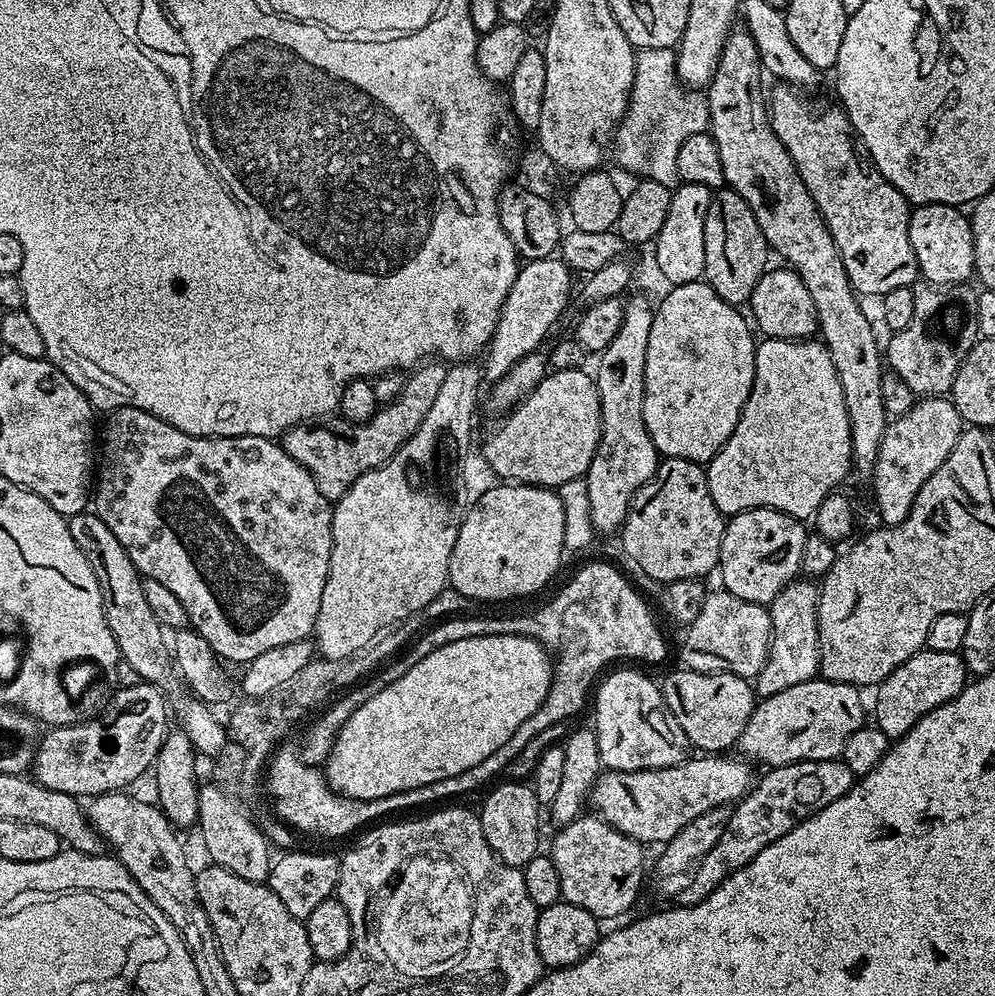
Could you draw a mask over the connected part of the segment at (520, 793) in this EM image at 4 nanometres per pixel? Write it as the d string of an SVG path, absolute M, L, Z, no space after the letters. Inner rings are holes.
M508 782L497 783L492 793L484 800L484 805L478 808L482 834L486 834L486 842L490 850L503 864L511 868L523 870L526 862L541 851L540 848L540 812L542 805L534 794L531 783Z

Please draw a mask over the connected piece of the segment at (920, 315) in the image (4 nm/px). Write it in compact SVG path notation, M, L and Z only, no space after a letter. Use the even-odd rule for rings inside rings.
M921 279L912 285L914 294L914 318L906 330L891 333L888 348L886 344L886 364L891 372L898 374L910 390L925 396L944 396L951 393L952 383L970 350L978 339L978 322L976 321L977 293L968 289L967 283L962 284L931 284Z

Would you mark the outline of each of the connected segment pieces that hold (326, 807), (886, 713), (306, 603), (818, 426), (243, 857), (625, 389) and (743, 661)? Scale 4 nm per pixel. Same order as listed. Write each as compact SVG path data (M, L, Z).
M588 564L585 568L578 569L573 574L572 580L566 581L561 586L560 593L549 604L534 609L529 616L468 615L457 614L433 623L407 651L397 655L391 662L385 663L382 670L367 677L351 690L345 691L331 705L325 707L317 715L317 718L319 717L317 722L306 732L302 750L300 749L301 760L313 766L323 765L332 750L337 733L349 720L351 714L354 714L354 710L362 706L362 702L374 698L374 694L378 694L390 682L398 682L398 678L402 678L402 674L406 674L406 670L414 666L414 662L426 658L426 654L430 654L435 648L441 648L462 638L514 634L515 636L532 636L540 641L548 649L554 661L552 685L542 706L538 706L538 710L534 710L534 714L530 714L530 718L526 718L526 722L522 722L522 726L514 730L506 746L498 746L498 750L494 750L494 754L490 754L486 762L478 762L478 766L470 766L470 770L454 778L446 778L409 792L399 792L377 800L355 800L349 796L342 796L332 789L325 779L316 786L316 800L296 802L297 832L336 840L339 836L350 835L351 832L359 833L365 826L384 818L379 818L379 816L384 816L387 812L396 812L399 808L416 808L419 804L432 804L435 800L446 799L447 796L460 796L463 792L472 792L475 788L482 787L487 780L495 781L497 779L495 776L507 769L514 754L523 750L526 742L530 742L535 736L542 734L542 730L550 726L565 723L569 719L567 716L574 715L583 706L584 699L587 696L589 699L594 681L601 675L600 667L603 664L608 664L611 660L632 662L628 661L632 659L656 664L668 652L668 644L664 641L664 636L660 633L660 628L656 625L647 602L636 593L635 586L612 564Z
M921 650L906 658L875 689L875 727L890 738L905 736L927 712L950 702L964 688L970 673L964 667L960 652L929 652Z
M113 408L107 413L107 416L108 421L105 422L104 428L102 424L102 439L98 444L98 471L94 476L94 511L96 515L102 518L102 522L106 522L106 526L110 526L111 532L114 533L114 538L118 538L118 542L122 542L126 554L130 554L130 562L134 562L134 566L140 571L141 577L148 577L157 582L162 582L163 586L166 586L174 594L175 598L178 598L183 609L186 610L189 625L210 644L224 662L233 660L237 666L243 666L249 660L258 658L258 654L266 654L266 650L274 650L274 646L286 646L286 642L309 639L313 635L316 626L318 610L322 606L322 590L326 586L326 574L330 570L332 510L334 507L333 501L325 498L322 490L318 490L318 482L314 482L314 478L309 472L298 462L294 462L294 458L290 458L290 454L286 454L286 450L275 439L266 436L191 436L166 422L162 422L162 418L137 408Z
M764 338L756 346L756 365L754 366L754 382L750 394L746 398L746 406L738 418L738 426L734 426L734 434L718 450L713 460L706 465L708 474L708 485L710 486L710 498L714 498L714 506L724 513L725 517L737 516L751 508L777 508L797 518L815 517L818 506L826 499L831 492L841 487L840 483L847 478L848 472L853 471L852 467L852 439L850 438L850 418L846 414L846 398L842 394L842 382L838 382L838 370L834 370L834 362L830 358L827 348L823 343L815 339L806 340L774 340Z
M204 782L200 784L196 819L198 831L205 839L210 852L211 863L230 870L230 874L238 874L238 878L246 878L246 882L262 884L267 881L272 869L274 852L267 838L258 830L258 826L254 826L248 805L240 802L217 783Z
M628 296L624 300L622 326L618 326L614 342L599 353L600 365L594 371L600 399L600 441L586 479L590 518L600 534L619 533L634 494L656 472L658 453L642 418L646 346L650 343L653 311L653 301L644 296Z
M727 590L709 591L702 610L694 622L687 625L684 645L680 648L683 667L693 672L729 672L745 678L755 678L768 657L772 623L767 607L746 602Z

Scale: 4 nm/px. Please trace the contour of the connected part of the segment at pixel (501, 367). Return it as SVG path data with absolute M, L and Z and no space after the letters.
M555 255L529 260L517 271L506 294L506 302L500 311L492 340L482 356L482 376L485 381L502 379L526 354L541 347L540 343L547 338L548 331L559 322L564 307L570 304L574 292L572 277L573 270Z

